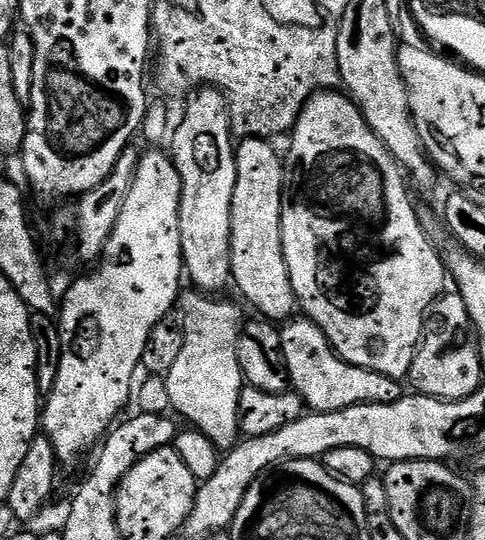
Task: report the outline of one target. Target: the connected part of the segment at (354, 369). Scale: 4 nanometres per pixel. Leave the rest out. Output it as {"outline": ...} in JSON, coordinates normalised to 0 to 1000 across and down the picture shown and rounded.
{"outline":[[[610,585],[584,598],[577,650],[594,683],[600,720],[619,731],[637,761],[654,767],[697,763],[738,748],[804,748],[829,735],[827,709],[819,702],[711,670],[685,646],[658,604],[633,585]]]}

